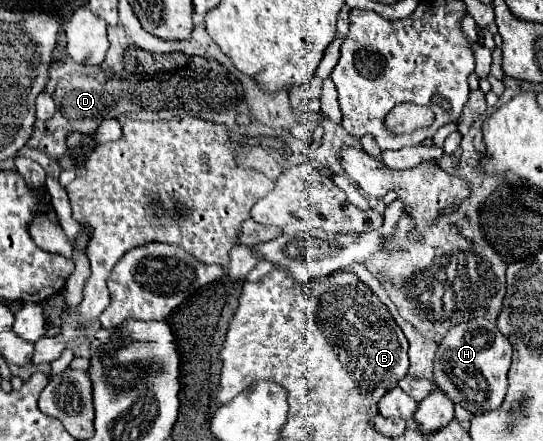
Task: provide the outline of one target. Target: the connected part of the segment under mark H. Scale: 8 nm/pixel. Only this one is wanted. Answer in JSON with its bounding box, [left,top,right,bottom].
[433,318,513,414]

